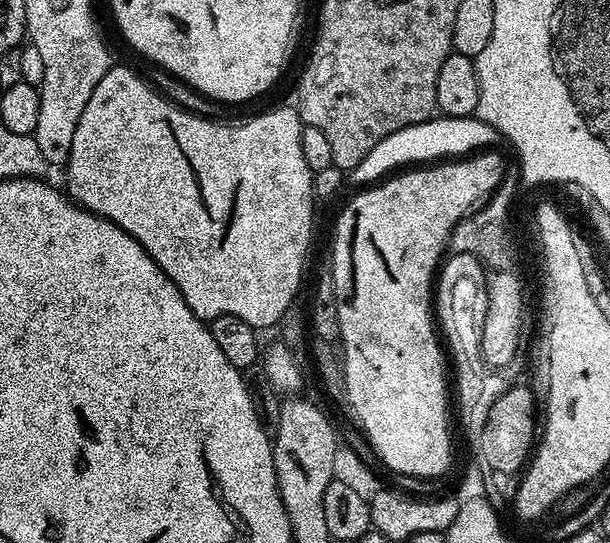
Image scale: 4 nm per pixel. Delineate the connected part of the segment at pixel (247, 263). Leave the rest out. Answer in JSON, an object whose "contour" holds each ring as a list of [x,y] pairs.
{"contour":[[[110,65],[107,76],[95,84],[83,116],[79,116],[79,125],[75,128],[75,137],[71,140],[71,156],[67,163],[69,187],[67,193],[78,206],[111,220],[123,232],[127,232],[159,264],[159,268],[179,288],[187,308],[195,312],[202,320],[212,320],[219,316],[239,316],[247,320],[254,328],[261,326],[276,327],[284,318],[287,308],[294,305],[297,289],[301,286],[301,273],[305,270],[305,257],[309,254],[309,241],[313,238],[313,171],[307,168],[303,160],[303,144],[299,144],[301,135],[300,114],[292,105],[281,106],[278,110],[269,110],[266,114],[257,114],[250,122],[241,122],[238,126],[220,126],[217,122],[208,122],[197,114],[188,114],[177,106],[172,106],[165,98],[160,98],[139,75],[125,66]]]}

